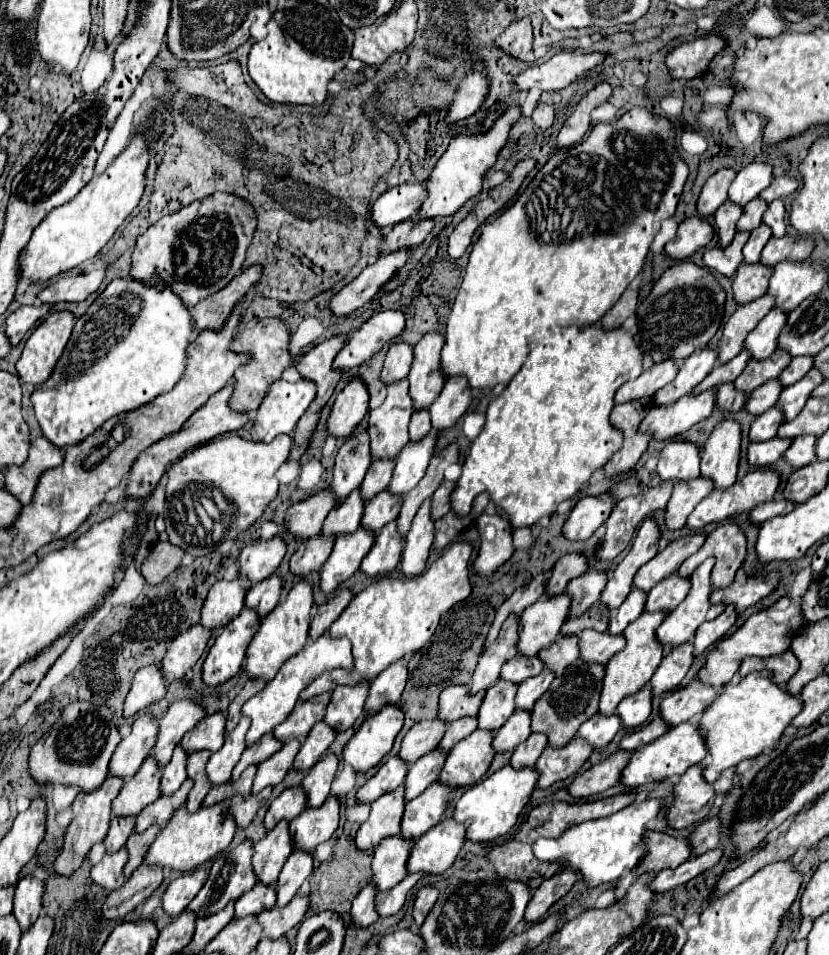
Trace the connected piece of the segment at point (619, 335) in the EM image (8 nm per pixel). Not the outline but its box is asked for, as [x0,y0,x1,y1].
[451,325,641,529]

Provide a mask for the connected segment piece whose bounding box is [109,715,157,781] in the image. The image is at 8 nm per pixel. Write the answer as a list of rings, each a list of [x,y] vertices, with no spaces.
[[[149,715],[137,717],[137,721],[131,727],[129,737],[125,737],[109,763],[109,777],[119,777],[123,781],[131,779],[145,757],[151,753],[151,747],[155,745],[155,735],[157,735],[157,721],[151,719]]]

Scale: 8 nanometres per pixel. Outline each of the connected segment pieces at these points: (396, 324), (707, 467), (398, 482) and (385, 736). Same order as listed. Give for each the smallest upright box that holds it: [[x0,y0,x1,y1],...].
[[335,311,407,371],[701,421,741,489],[387,433,435,495],[343,707,403,773]]

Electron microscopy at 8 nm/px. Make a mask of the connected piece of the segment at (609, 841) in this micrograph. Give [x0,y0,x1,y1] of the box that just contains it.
[533,799,663,887]

